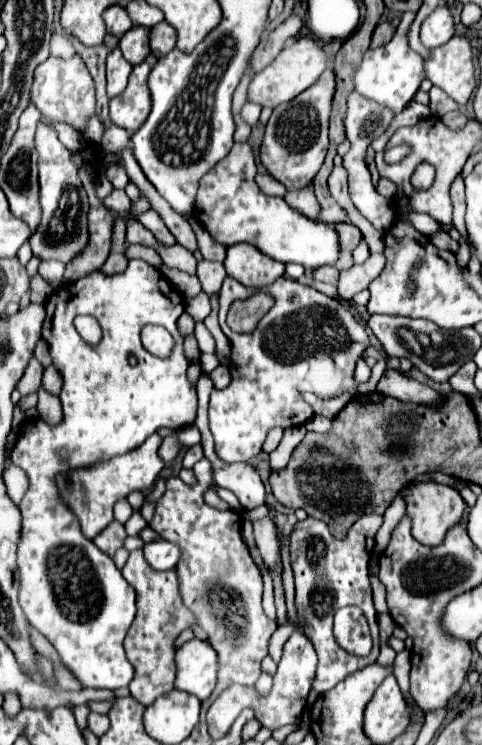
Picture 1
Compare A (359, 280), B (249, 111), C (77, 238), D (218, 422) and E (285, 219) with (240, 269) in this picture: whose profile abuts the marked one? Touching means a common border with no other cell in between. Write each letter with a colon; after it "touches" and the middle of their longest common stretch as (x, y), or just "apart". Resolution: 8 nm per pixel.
A: apart
B: apart
C: apart
D: touches (241, 282)
E: touches (258, 249)

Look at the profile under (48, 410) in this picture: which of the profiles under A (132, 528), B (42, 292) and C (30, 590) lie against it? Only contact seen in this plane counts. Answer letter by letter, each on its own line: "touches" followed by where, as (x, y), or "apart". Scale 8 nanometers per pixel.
A: apart
B: apart
C: touches (62, 414)

